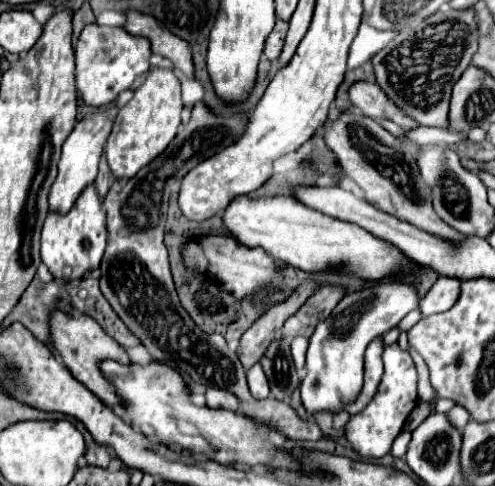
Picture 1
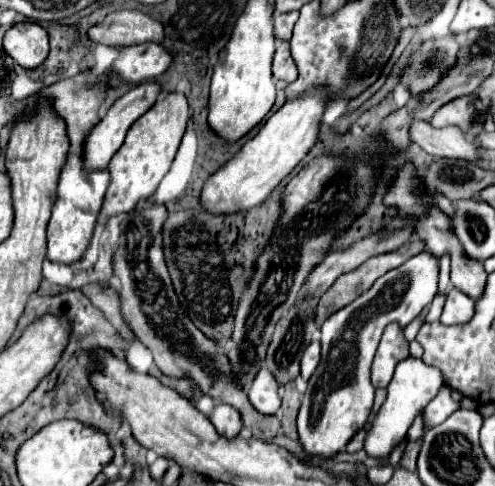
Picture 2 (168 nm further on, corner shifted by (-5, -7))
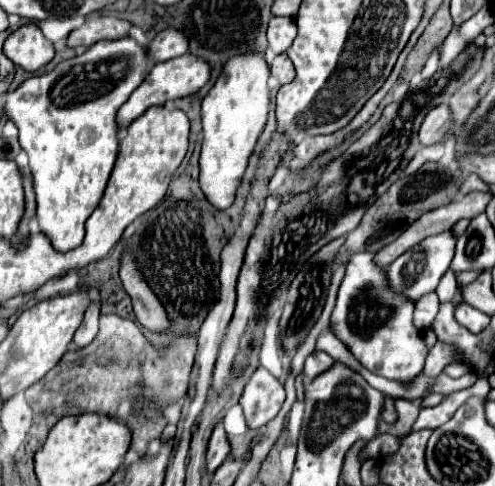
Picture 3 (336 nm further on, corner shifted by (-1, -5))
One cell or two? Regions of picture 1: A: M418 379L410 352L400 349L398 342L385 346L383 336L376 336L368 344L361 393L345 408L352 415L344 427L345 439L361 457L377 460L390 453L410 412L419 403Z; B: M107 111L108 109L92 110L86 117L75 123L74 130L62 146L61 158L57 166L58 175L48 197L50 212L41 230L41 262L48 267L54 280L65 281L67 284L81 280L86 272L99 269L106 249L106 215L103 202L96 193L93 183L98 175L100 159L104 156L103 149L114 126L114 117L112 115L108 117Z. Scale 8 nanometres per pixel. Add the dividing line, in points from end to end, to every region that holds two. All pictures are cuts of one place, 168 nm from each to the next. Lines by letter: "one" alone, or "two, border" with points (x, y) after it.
A: two, border (385, 346), (382, 352), (383, 373), (373, 397), (359, 412), (352, 416)
B: two, border (92, 184), (88, 184), (79, 193), (67, 211), (63, 213), (55, 209), (50, 210)

